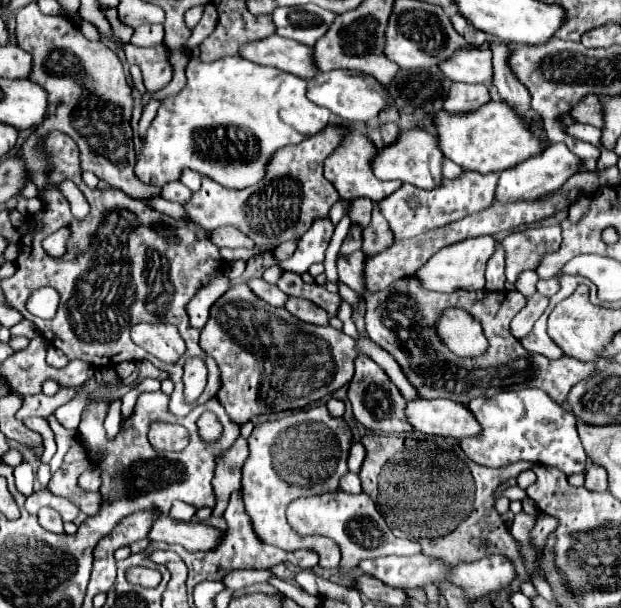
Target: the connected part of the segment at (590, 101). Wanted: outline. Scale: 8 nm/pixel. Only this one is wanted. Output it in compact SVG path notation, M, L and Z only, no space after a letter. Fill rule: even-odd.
M585 95L571 107L571 119L575 123L587 123L597 129L603 127L603 119L599 117L599 99L595 95Z

